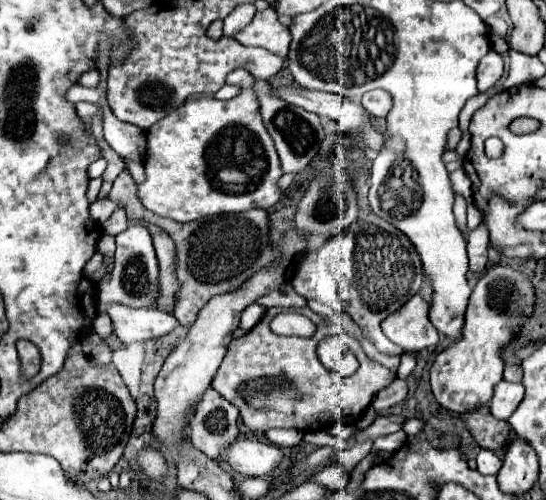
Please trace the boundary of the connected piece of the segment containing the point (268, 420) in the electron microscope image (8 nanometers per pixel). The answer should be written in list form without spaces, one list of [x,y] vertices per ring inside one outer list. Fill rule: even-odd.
[[[272,307],[264,313],[254,329],[244,337],[234,339],[228,353],[212,381],[212,387],[240,409],[240,417],[252,431],[268,431],[272,427],[292,427],[300,431],[328,431],[336,423],[354,425],[362,413],[370,407],[376,393],[388,387],[396,375],[384,365],[368,359],[356,339],[350,339],[350,349],[360,361],[360,367],[350,377],[340,377],[328,371],[316,357],[316,345],[320,339],[332,333],[330,323],[320,315],[312,313],[308,307],[284,309]],[[294,311],[306,315],[314,325],[316,333],[308,339],[304,337],[280,337],[270,331],[270,321],[282,313]]]

